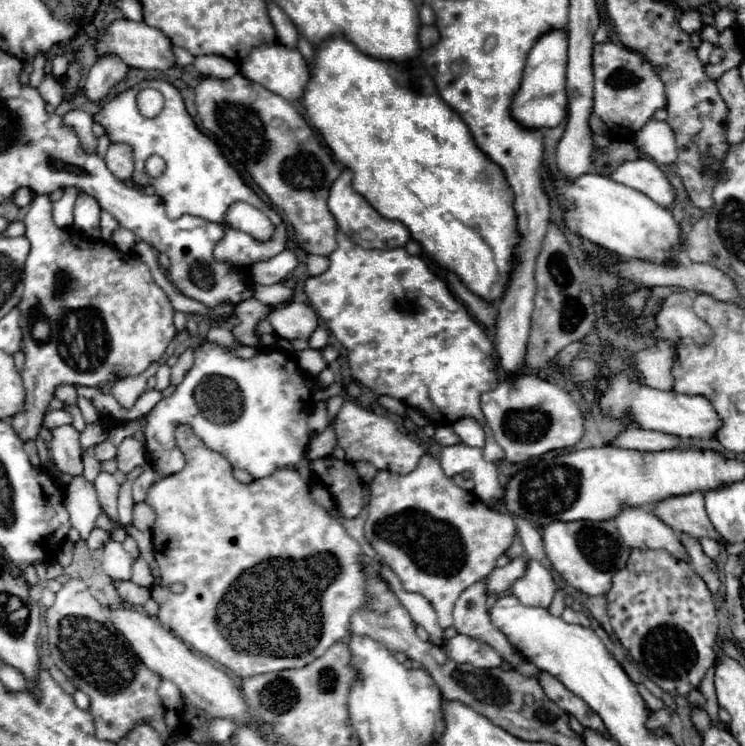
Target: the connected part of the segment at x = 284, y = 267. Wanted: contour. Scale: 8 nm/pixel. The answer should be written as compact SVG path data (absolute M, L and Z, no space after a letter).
M286 249L268 261L254 263L250 269L250 275L258 285L274 285L274 283L280 283L284 277L288 277L296 265L298 265L296 253Z

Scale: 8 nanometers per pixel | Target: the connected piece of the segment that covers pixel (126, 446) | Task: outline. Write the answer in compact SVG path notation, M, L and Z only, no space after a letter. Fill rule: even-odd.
M126 437L120 443L120 447L118 447L116 459L118 459L118 469L128 475L132 469L142 467L142 465L148 463L148 459L146 459L146 447L144 447L144 443L140 439Z

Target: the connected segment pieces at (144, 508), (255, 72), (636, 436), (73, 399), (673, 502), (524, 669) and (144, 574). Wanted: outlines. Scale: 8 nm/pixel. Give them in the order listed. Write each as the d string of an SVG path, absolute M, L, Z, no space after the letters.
M134 503L132 525L140 531L150 531L154 525L154 511L148 503Z
M266 43L262 47L256 47L250 53L250 57L246 61L242 61L240 73L246 79L250 79L252 83L262 85L270 93L276 93L276 95L284 97L286 101L300 101L302 95L304 95L304 89L308 85L308 79L310 79L310 73L308 73L304 57L296 49L288 49L288 47L280 45L280 43L276 43L276 45L268 45Z
M626 429L616 437L614 445L620 449L636 449L636 451L670 451L670 449L678 449L682 441L674 435L660 431Z
M62 385L62 387L58 387L56 397L58 397L60 401L68 403L68 405L76 405L76 403L78 403L78 393L76 393L76 387L72 387L72 385Z
M694 491L688 495L676 495L660 501L650 509L654 515L658 515L668 527L672 527L678 533L694 535L694 537L710 537L718 541L720 545L728 545L722 535L714 529L710 523L706 511L704 511L704 493Z
M486 579L476 581L476 583L470 585L466 591L462 591L462 595L458 597L458 601L456 601L456 605L454 605L454 629L456 629L458 633L464 633L464 635L468 635L468 637L472 637L472 639L476 639L476 641L480 641L480 643L486 643L486 645L494 647L494 649L502 655L502 659L508 661L508 663L512 665L512 669L518 671L520 675L524 675L524 677L534 677L534 679L540 677L540 669L534 667L528 659L524 659L524 657L510 645L510 641L490 623L488 609L486 609Z
M142 557L136 559L136 563L134 563L134 567L132 567L132 577L130 577L130 581L132 581L134 585L138 585L138 587L150 587L150 585L154 583L152 571L150 571L150 567L146 565L146 561L144 561Z

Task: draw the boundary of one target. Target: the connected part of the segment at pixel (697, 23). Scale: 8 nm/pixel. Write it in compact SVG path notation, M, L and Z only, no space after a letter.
M690 9L690 11L684 11L682 13L682 19L680 19L680 27L688 33L698 33L700 27L702 27L702 13L698 9Z

